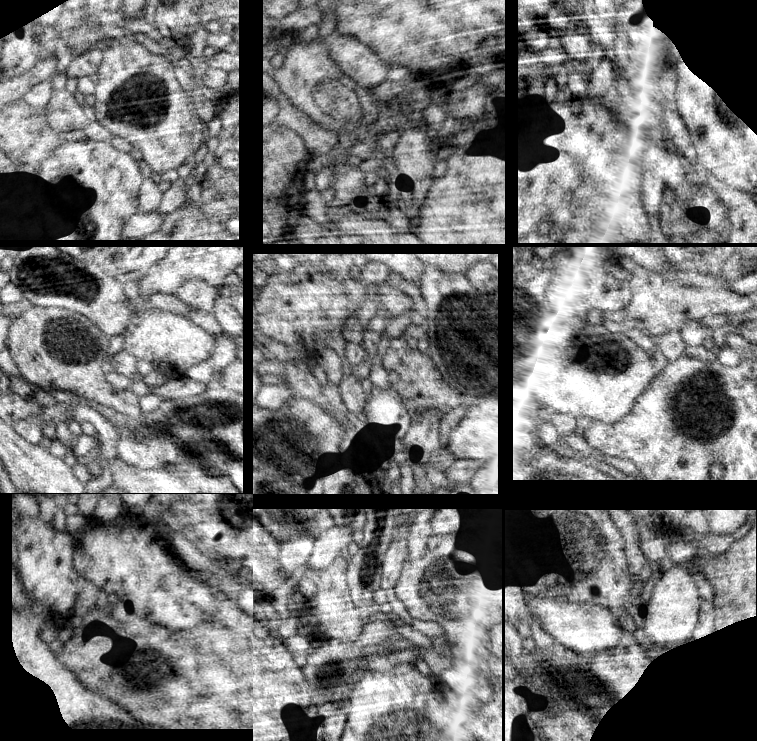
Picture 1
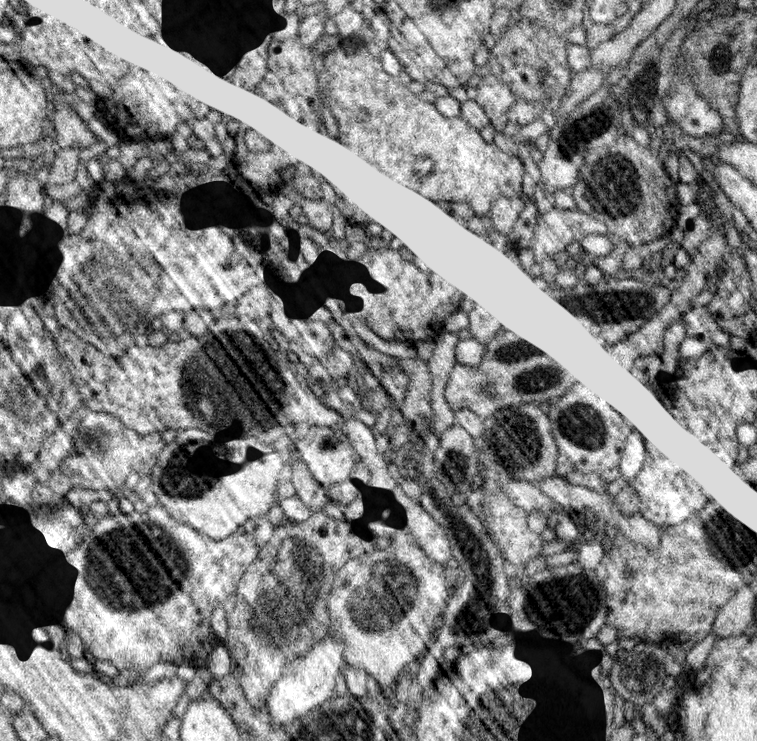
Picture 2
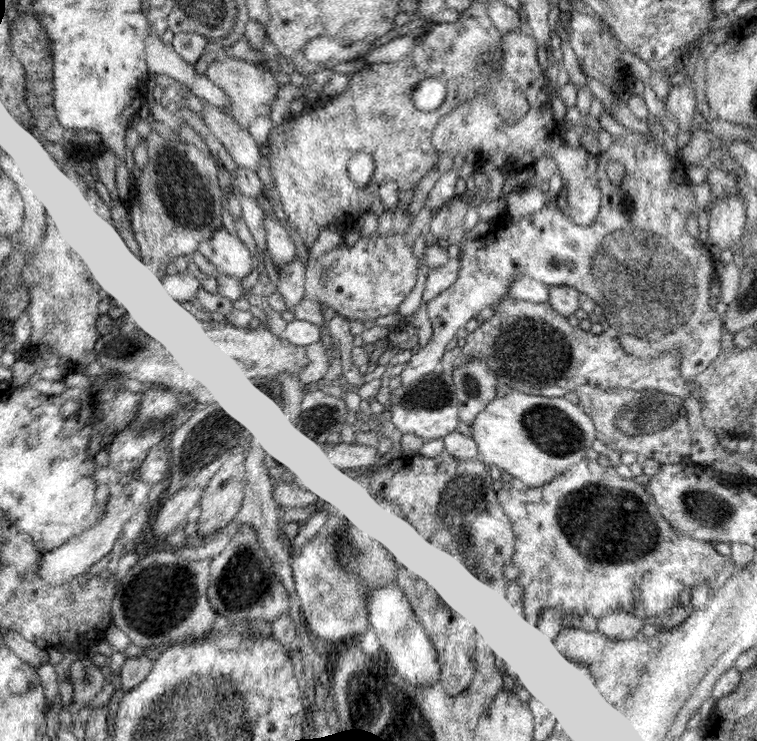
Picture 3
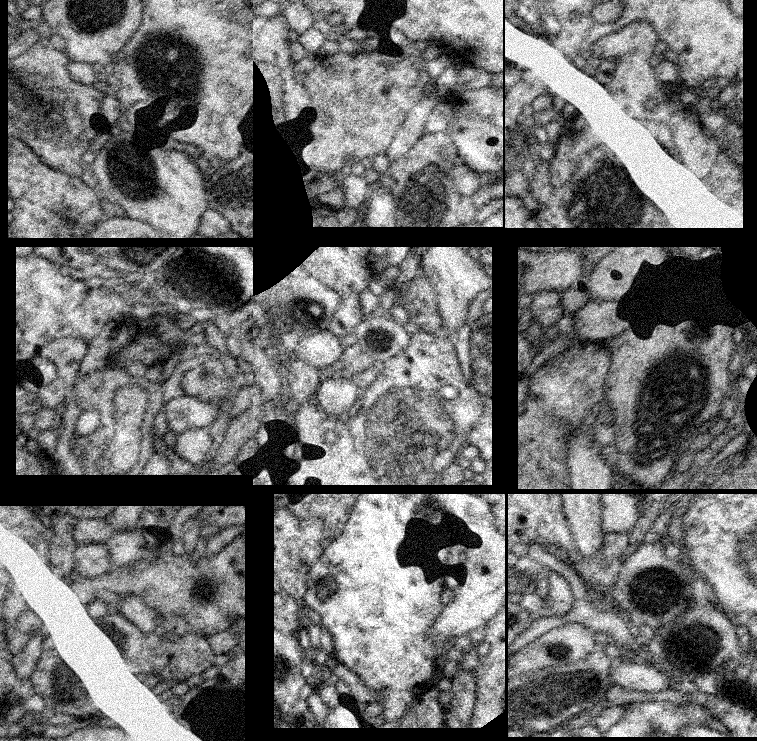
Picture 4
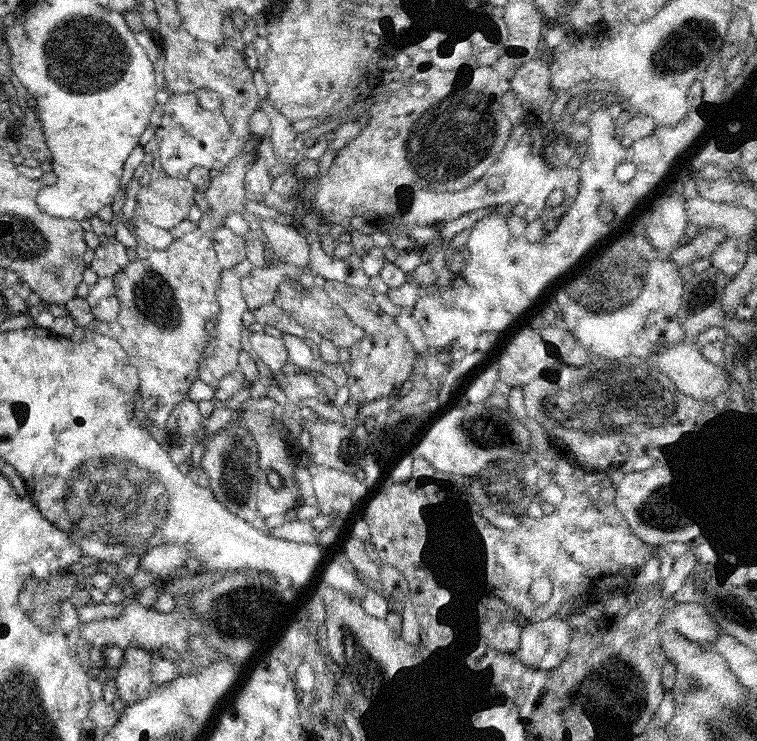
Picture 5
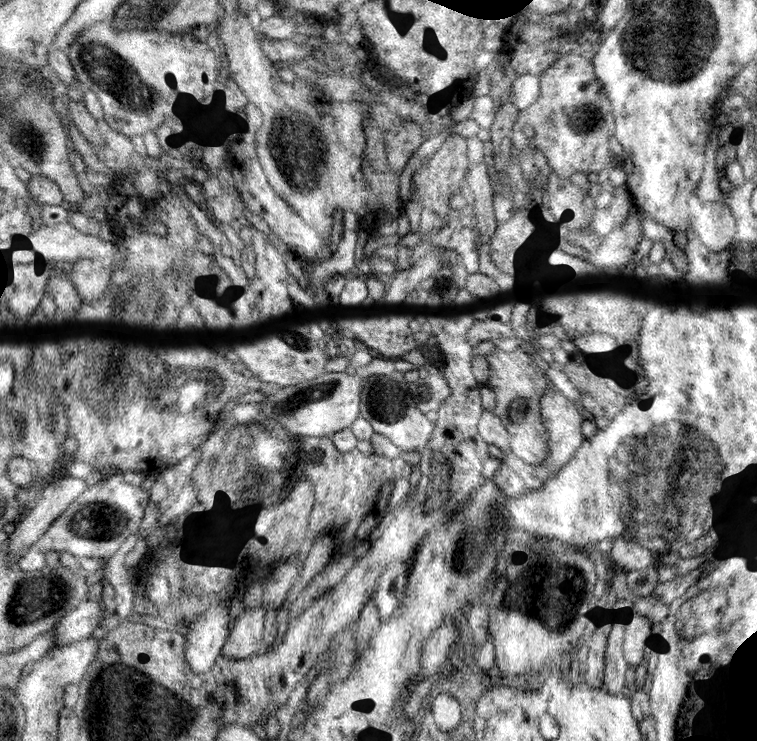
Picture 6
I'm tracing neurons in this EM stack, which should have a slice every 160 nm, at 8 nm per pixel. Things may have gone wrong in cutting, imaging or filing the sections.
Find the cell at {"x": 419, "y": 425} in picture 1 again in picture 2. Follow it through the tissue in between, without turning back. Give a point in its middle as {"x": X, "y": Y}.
{"x": 232, "y": 380}

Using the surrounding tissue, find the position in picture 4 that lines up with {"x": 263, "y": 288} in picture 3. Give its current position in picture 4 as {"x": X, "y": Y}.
{"x": 137, "y": 547}

